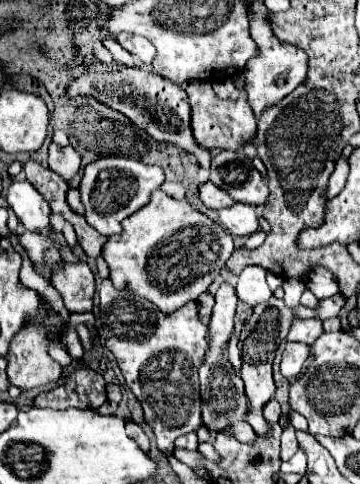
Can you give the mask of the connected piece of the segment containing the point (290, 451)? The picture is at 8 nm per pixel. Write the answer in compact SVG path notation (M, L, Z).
M287 425L281 435L281 459L287 461L297 453L297 437L293 425Z

